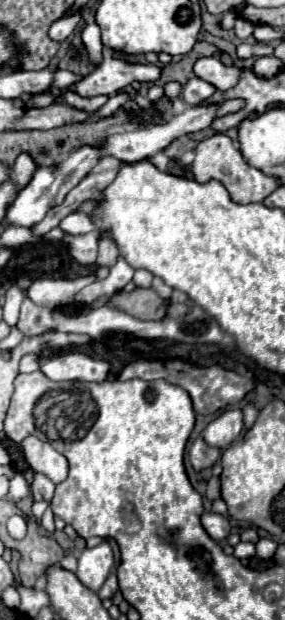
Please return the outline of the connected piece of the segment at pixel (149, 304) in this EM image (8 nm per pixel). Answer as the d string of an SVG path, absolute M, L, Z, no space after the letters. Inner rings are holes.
M135 287L131 293L119 291L111 297L113 305L123 309L127 315L143 319L143 321L153 321L161 319L167 313L167 299L161 299L155 295L153 289L147 287Z

